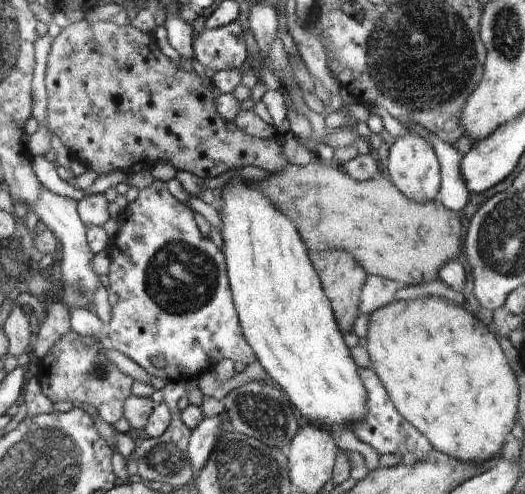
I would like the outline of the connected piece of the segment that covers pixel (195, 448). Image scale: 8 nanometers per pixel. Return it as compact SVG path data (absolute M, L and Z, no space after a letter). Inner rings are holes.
M225 411L217 416L205 418L200 426L190 431L186 457L193 473L197 473L205 466L213 447L216 446L217 439L225 432L221 429L223 417L226 417Z

